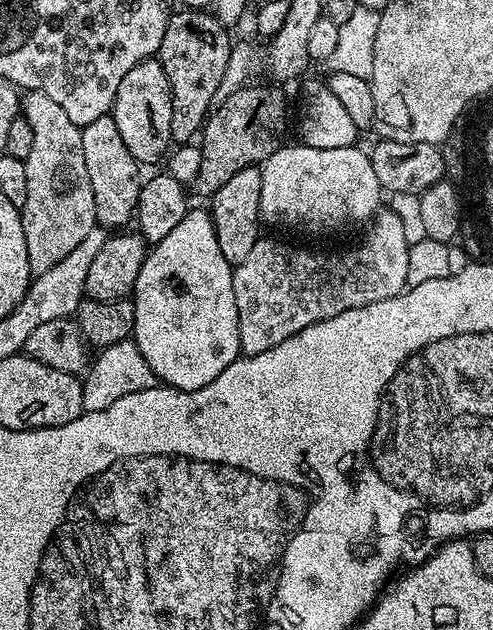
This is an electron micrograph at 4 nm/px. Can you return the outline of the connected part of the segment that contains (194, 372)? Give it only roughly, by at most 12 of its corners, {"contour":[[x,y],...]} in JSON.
{"contour":[[191,207],[146,253],[134,344],[163,385],[242,351],[234,270]]}

